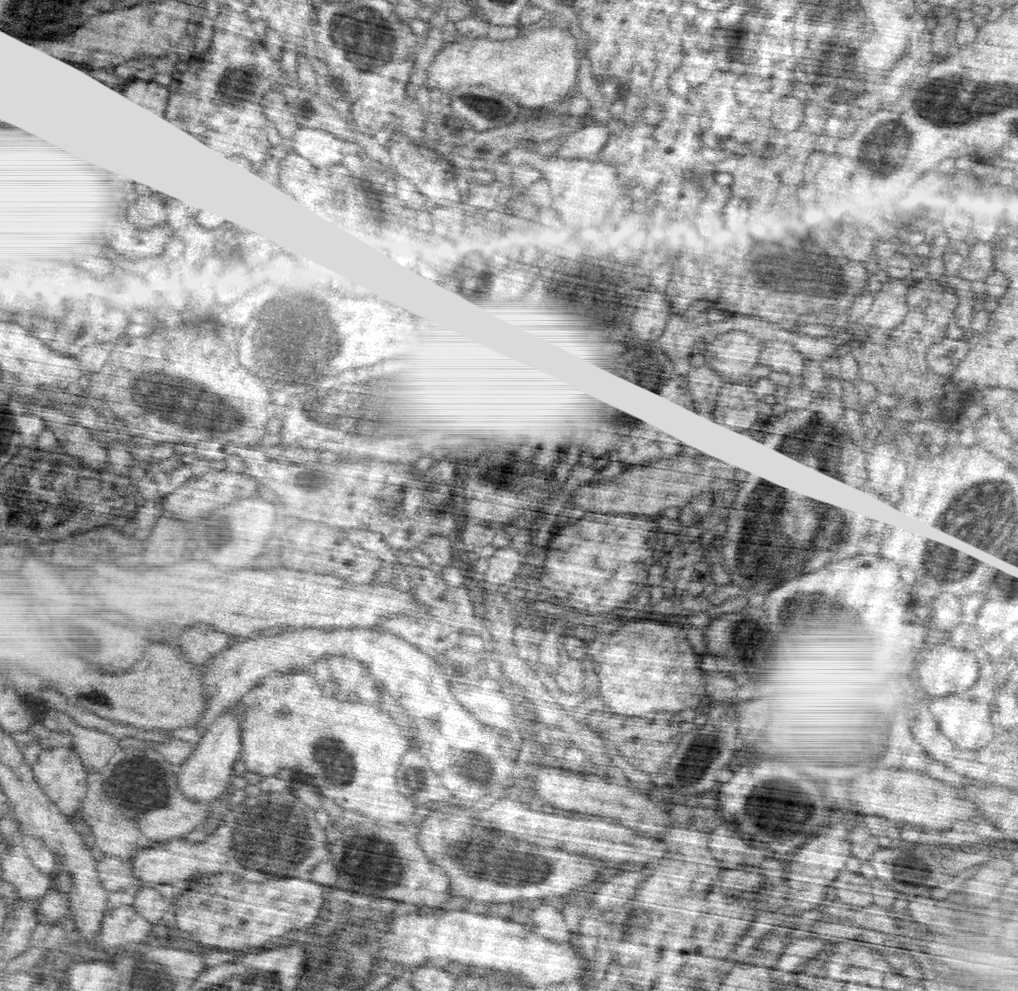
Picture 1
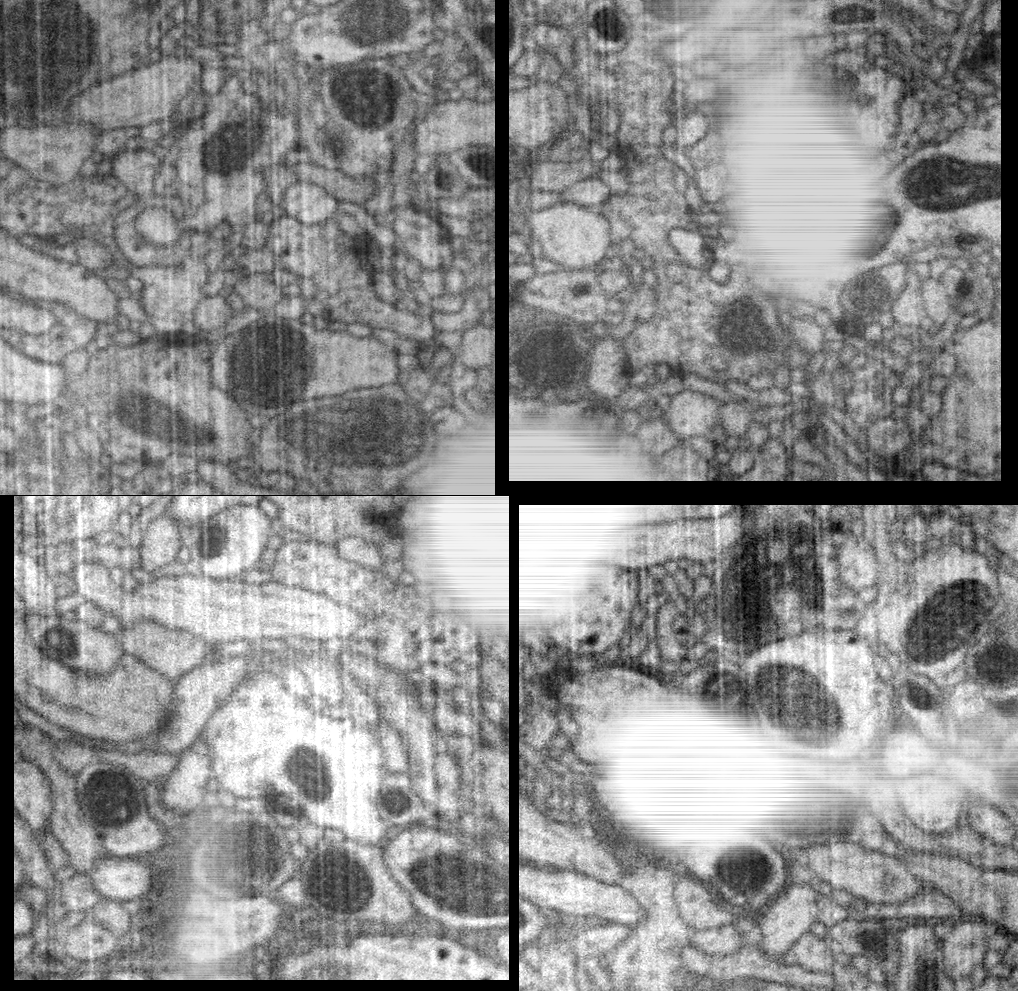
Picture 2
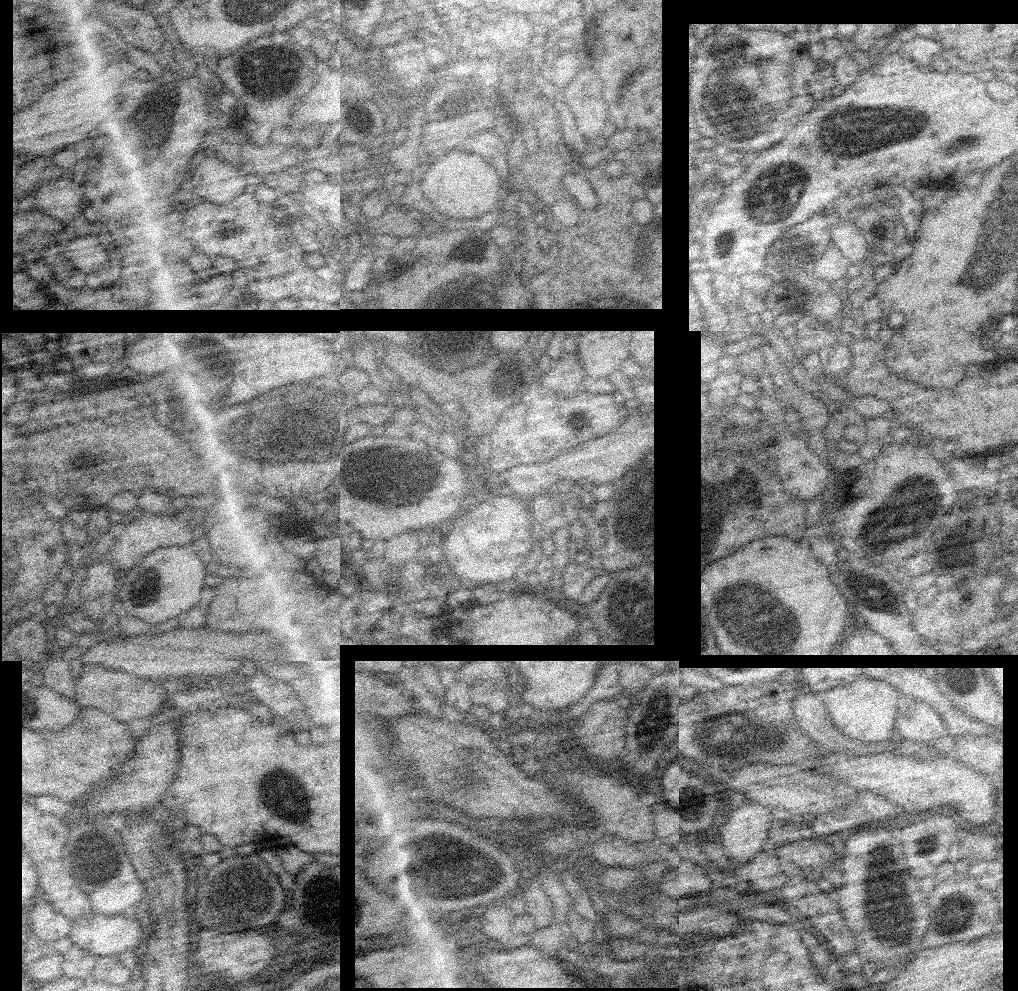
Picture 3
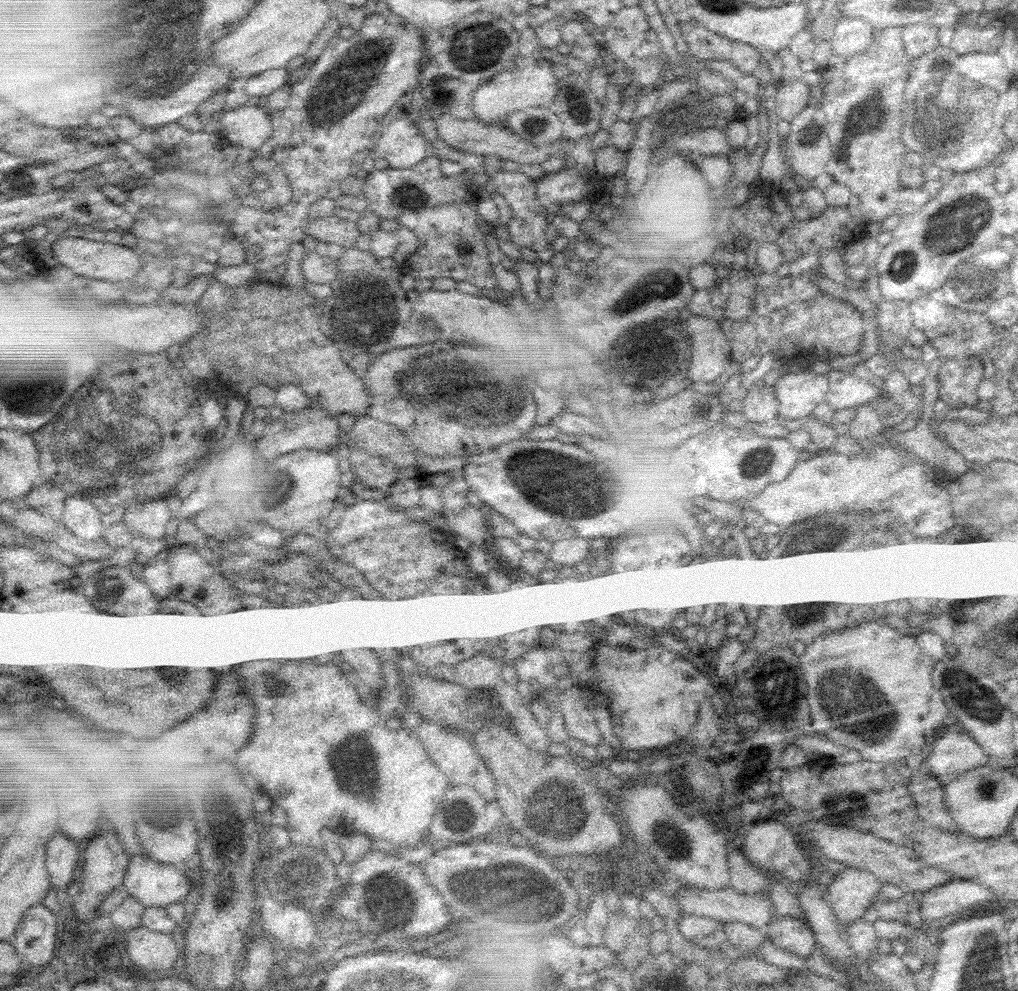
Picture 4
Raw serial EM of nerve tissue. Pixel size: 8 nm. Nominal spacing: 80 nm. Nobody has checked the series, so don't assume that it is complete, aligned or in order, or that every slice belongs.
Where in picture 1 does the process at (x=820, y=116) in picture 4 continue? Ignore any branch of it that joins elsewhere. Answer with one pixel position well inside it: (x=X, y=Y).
(x=717, y=94)

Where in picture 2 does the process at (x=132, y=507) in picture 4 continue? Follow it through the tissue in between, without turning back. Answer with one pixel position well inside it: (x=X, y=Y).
(x=223, y=612)

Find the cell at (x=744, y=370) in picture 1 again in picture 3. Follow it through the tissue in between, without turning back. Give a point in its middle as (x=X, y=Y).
(x=602, y=350)

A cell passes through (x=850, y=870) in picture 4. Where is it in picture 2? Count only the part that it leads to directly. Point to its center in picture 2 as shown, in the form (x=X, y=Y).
(x=793, y=911)

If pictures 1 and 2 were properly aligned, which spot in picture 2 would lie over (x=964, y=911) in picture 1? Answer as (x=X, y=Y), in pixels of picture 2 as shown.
(x=930, y=988)

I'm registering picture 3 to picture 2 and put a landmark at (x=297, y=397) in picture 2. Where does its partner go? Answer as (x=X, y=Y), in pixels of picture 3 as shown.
(x=226, y=404)

